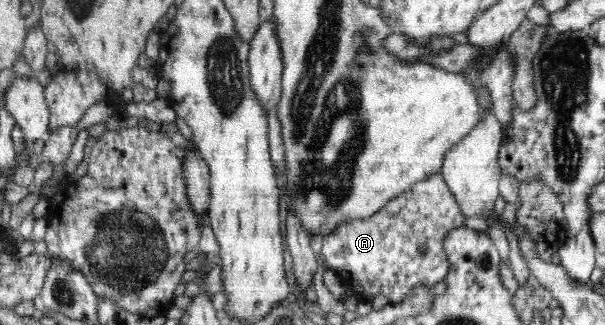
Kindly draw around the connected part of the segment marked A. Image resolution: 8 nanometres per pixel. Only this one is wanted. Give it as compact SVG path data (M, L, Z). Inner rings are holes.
M438 173L412 184L410 190L388 200L376 214L366 220L340 222L340 228L322 238L321 252L328 267L341 278L347 292L358 300L371 302L375 296L382 294L389 303L402 302L412 288L420 284L430 288L447 277L449 262L443 251L443 240L452 229L464 226L464 215L459 204L444 177ZM421 246L425 247L425 252L421 251Z

